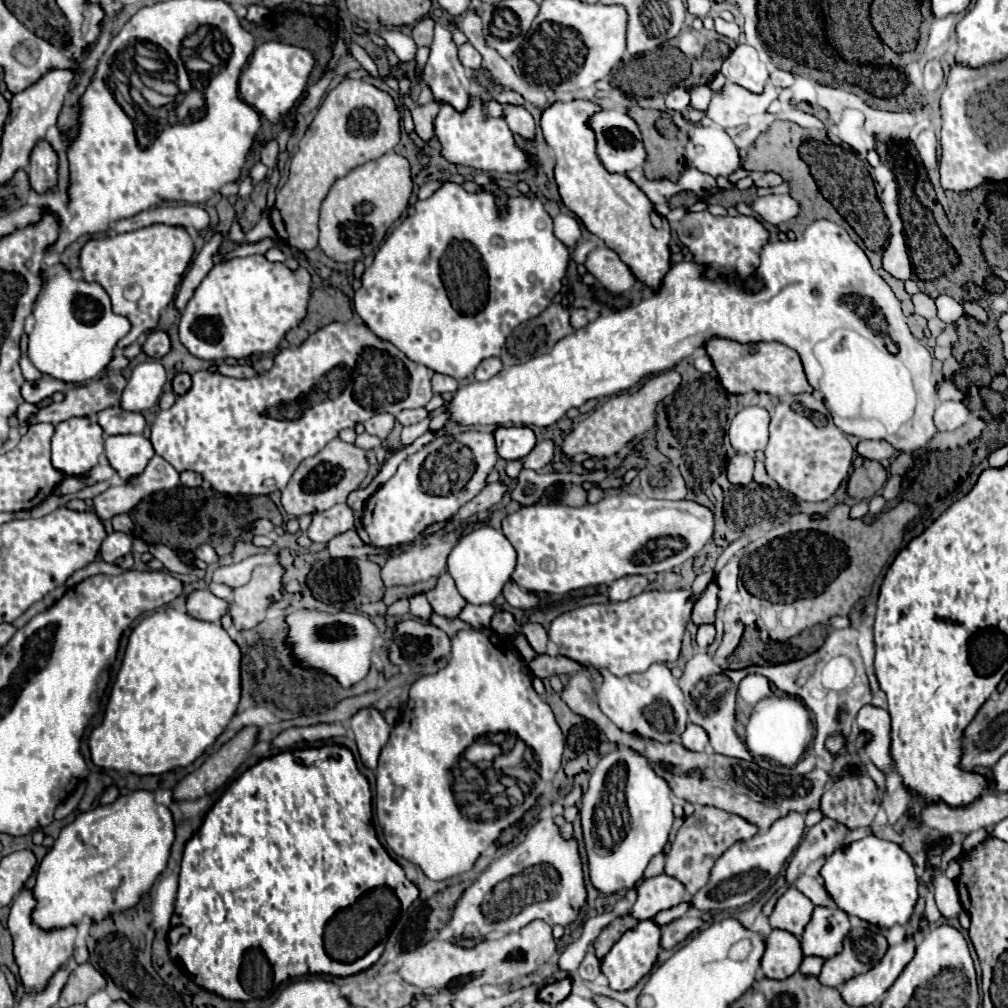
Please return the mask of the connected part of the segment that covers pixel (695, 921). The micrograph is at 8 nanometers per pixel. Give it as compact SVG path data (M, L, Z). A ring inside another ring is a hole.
M681 916L681 918L673 920L671 924L661 926L661 946L663 946L665 950L675 948L675 946L681 944L691 932L695 932L701 924L703 924L703 920L697 918L697 916Z

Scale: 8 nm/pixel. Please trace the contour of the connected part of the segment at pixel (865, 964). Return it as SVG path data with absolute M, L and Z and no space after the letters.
M851 918L851 932L843 942L843 952L825 960L819 980L825 986L841 988L849 978L871 970L887 952L887 940L877 926L875 934L869 932L869 924L861 918Z

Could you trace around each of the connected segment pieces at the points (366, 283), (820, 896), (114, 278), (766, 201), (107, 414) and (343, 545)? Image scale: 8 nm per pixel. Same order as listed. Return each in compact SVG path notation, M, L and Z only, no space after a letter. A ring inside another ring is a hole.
M443 182L433 196L417 200L415 216L405 218L387 236L385 244L375 254L373 264L363 272L361 288L357 290L353 304L367 328L377 338L395 344L409 360L455 380L471 376L481 360L499 356L511 330L541 314L551 304L563 286L569 264L569 250L555 238L553 220L545 212L541 200L511 196L507 202L507 212L501 212L493 192L467 192L455 182Z
M801 874L795 882L795 888L799 892L803 892L815 906L827 906L829 902L829 894L823 886L823 880L819 876L807 876L807 874Z
M153 224L125 234L107 236L103 240L91 240L81 250L81 270L87 282L97 282L105 288L113 302L113 312L125 316L131 322L131 330L125 338L117 342L117 350L123 350L131 342L139 340L143 334L155 330L159 312L175 298L177 284L181 282L183 272L192 262L193 240L183 226ZM129 286L141 286L139 300L127 300L125 290Z
M769 194L755 200L753 210L767 222L767 224L781 224L799 214L799 202L789 194Z
M119 404L97 414L97 422L105 434L143 434L145 418L139 412L127 412Z
M355 530L335 536L333 540L329 540L327 548L333 558L367 558L369 554L391 554L393 550L397 550L397 548L373 548L371 544L365 544Z

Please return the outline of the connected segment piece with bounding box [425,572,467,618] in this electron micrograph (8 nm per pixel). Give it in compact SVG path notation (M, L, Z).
M447 572L439 576L437 586L433 590L429 590L425 596L427 596L433 612L439 616L445 616L445 618L457 618L459 612L467 604L465 598L457 592L457 586Z

